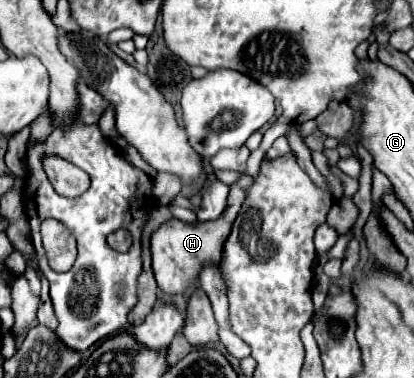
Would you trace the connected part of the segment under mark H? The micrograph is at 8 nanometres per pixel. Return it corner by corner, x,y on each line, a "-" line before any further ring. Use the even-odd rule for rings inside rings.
241,175
229,189
231,197
227,199
227,207
223,215
217,221
207,221
207,223
185,223
175,219
175,223
161,223
155,233
151,235
151,257
153,257
153,273
157,279
157,285
161,291
169,295
177,295
183,289
191,285
199,285
199,273
205,263
221,261
221,251
223,243
231,231
231,225
241,209
241,205
247,199
247,189
255,183
255,177
251,175

